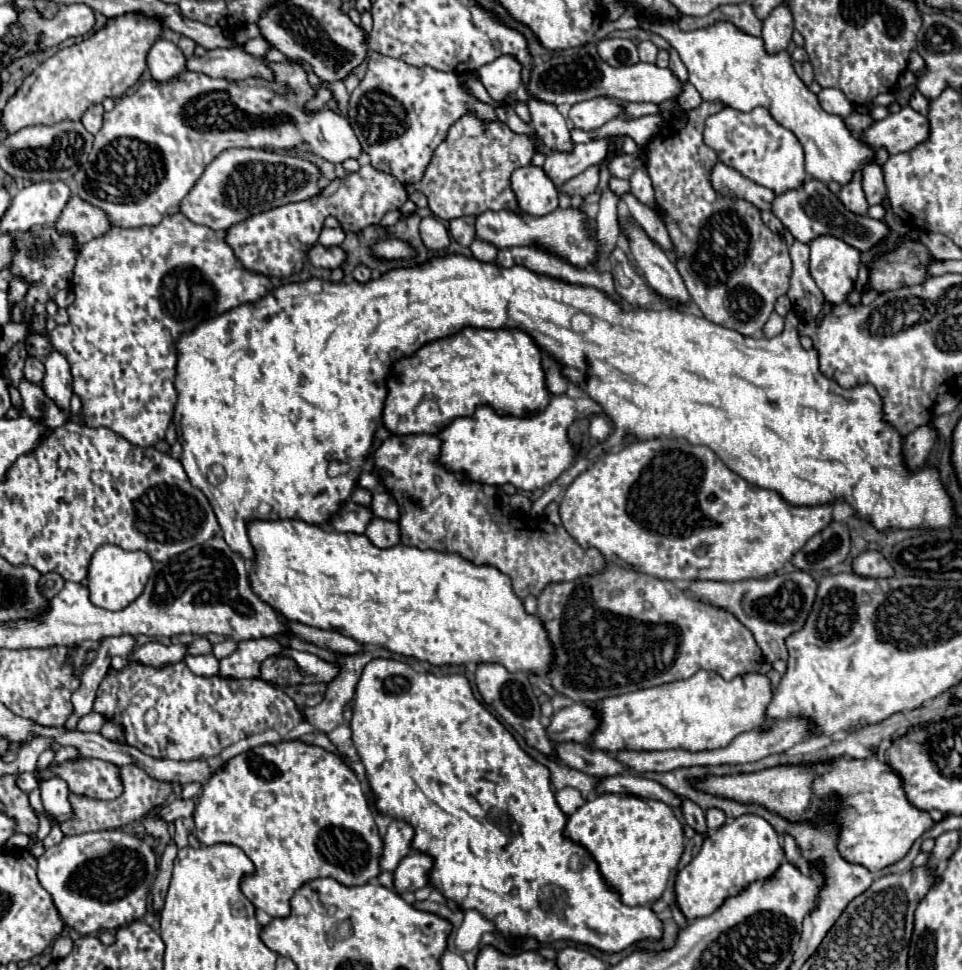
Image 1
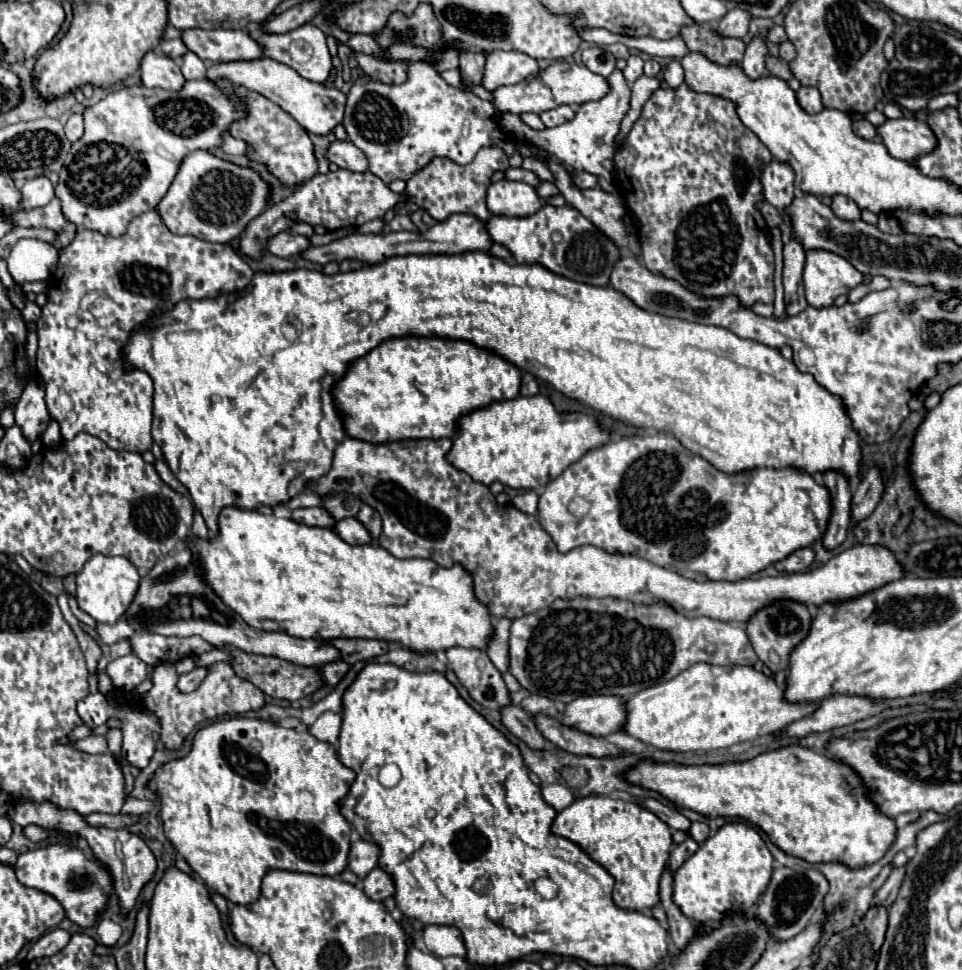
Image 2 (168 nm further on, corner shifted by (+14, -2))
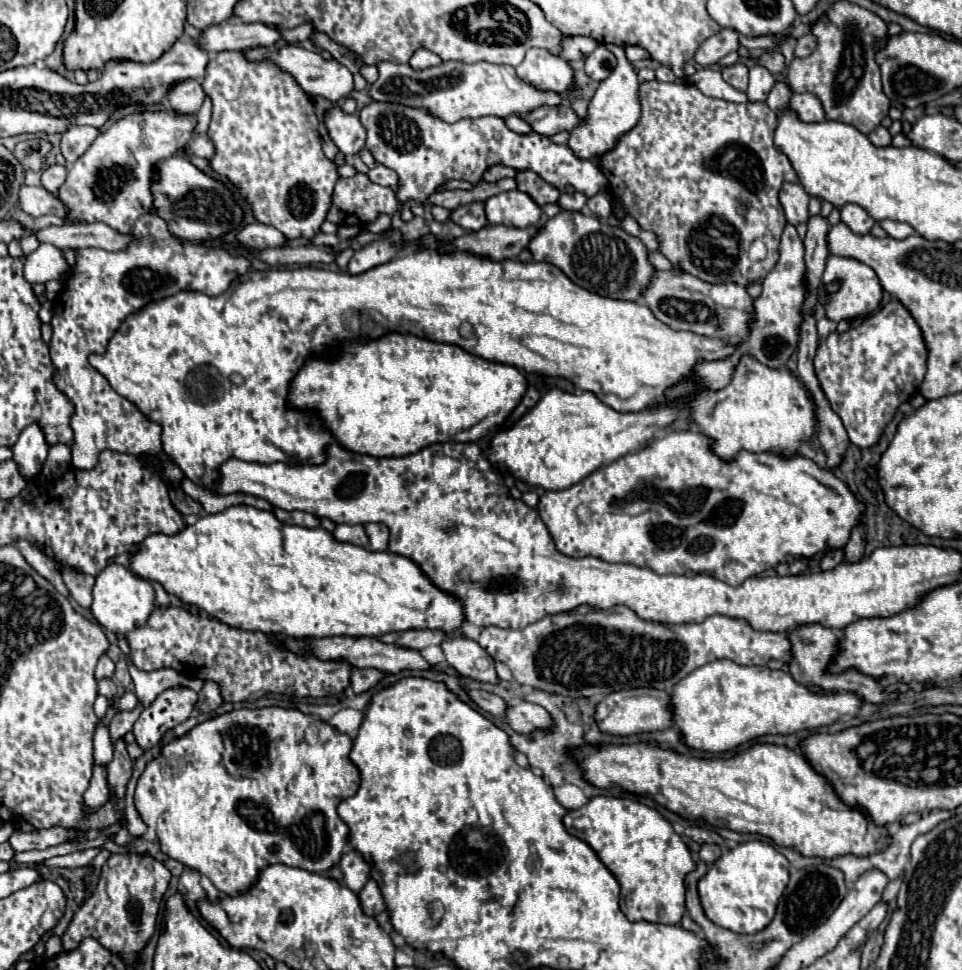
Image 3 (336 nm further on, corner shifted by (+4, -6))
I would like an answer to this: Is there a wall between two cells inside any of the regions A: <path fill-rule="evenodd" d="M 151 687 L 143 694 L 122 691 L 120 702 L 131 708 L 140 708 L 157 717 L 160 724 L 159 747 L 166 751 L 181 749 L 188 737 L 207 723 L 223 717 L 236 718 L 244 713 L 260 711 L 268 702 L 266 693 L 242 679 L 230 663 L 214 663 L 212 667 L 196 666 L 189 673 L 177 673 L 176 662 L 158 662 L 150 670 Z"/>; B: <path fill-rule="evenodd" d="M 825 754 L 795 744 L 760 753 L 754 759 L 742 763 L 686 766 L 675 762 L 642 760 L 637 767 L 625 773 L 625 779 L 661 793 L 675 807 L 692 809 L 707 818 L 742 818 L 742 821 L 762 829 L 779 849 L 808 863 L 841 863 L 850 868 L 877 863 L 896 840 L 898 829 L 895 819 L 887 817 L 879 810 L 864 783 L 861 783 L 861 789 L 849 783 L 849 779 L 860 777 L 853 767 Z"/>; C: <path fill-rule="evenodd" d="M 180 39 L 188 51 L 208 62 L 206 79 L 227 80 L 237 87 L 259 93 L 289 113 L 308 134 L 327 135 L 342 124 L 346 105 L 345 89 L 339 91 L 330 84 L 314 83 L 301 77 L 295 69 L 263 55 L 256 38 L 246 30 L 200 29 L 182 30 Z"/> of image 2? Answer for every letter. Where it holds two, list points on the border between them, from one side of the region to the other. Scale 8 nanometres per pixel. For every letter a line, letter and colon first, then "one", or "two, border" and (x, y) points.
A: two, border (212, 668), (201, 682), (189, 692), (181, 691), (178, 688), (177, 679), (180, 674)
B: one
C: two, border (262, 54), (260, 57), (245, 60), (215, 60), (208, 62)

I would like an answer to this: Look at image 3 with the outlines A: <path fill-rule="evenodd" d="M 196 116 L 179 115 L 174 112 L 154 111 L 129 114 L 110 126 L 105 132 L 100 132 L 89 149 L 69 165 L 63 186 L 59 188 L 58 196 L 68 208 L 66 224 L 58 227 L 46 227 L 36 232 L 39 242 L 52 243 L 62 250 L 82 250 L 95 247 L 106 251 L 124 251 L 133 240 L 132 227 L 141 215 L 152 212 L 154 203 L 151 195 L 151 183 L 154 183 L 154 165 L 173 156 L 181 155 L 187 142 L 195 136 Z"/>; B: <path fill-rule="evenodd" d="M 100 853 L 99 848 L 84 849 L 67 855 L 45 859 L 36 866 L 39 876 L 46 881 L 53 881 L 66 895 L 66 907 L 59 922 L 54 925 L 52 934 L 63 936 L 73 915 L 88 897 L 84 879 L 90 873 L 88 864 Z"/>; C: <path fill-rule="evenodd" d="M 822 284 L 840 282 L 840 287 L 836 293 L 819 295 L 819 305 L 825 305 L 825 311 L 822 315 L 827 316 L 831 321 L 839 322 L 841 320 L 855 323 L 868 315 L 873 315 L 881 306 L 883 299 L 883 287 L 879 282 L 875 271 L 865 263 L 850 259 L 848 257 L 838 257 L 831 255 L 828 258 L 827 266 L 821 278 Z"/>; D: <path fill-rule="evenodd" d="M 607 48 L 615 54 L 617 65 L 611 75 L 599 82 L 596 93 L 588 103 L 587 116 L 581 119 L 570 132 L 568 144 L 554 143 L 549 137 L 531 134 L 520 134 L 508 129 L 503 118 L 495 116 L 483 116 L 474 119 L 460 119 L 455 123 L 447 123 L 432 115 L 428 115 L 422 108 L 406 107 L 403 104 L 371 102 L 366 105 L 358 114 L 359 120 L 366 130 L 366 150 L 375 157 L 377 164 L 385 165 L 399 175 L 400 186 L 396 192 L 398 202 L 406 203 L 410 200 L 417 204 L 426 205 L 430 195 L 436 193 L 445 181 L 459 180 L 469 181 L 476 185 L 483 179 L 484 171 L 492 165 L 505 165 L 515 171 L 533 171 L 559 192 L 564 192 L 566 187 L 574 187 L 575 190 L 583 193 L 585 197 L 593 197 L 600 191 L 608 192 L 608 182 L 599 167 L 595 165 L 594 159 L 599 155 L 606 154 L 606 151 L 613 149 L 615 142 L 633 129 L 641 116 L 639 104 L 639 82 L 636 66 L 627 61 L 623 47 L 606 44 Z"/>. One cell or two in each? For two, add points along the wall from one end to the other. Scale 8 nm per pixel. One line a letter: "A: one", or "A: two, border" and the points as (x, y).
A: two, border (69, 222), (100, 221), (121, 233), (131, 232)
B: two, border (39, 865), (49, 867), (87, 866)
C: one
D: two, border (568, 144), (571, 151), (578, 158), (593, 160)

